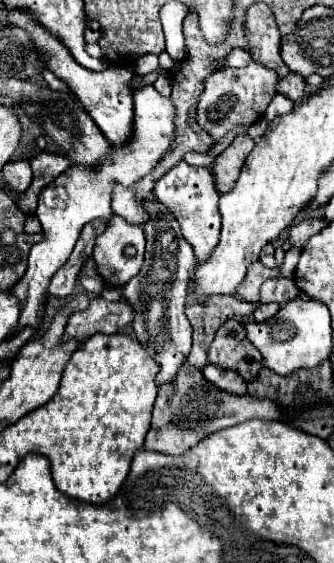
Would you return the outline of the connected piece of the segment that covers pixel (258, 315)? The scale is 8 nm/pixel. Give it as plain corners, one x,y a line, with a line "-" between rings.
271,302
271,304
259,304
257,308
255,308
255,312
253,312
253,316
255,316
255,322
267,322
269,318
273,318
277,312
279,312
279,308
281,308
281,304
275,304
275,302

